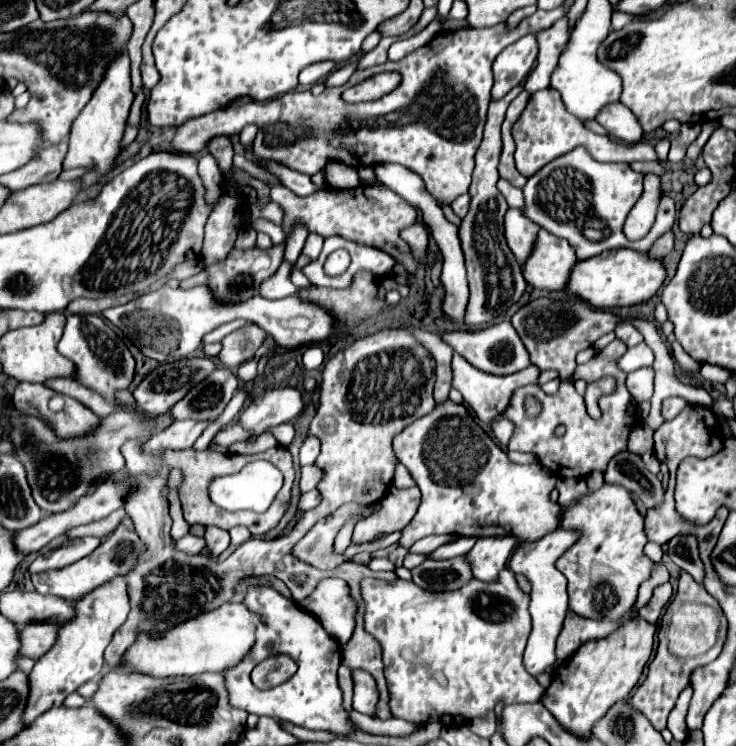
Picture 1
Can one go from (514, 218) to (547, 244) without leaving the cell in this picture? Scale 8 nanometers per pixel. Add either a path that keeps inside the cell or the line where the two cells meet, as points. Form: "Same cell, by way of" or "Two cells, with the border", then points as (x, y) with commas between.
Two cells, with the border (521, 265), (524, 265), (525, 259), (528, 259), (530, 248), (533, 247), (533, 241), (536, 239), (537, 236), (537, 231), (540, 231), (541, 229)

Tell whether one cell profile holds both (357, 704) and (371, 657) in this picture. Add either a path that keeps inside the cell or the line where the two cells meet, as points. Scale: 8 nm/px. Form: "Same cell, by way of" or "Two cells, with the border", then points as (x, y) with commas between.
Two cells, with the border (352, 669), (365, 670), (365, 673), (370, 674), (373, 681), (376, 681), (379, 700), (376, 704), (375, 716)

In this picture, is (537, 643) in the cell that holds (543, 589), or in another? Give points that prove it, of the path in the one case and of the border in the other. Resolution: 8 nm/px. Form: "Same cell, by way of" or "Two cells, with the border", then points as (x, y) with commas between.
Same cell, by way of (539, 616)

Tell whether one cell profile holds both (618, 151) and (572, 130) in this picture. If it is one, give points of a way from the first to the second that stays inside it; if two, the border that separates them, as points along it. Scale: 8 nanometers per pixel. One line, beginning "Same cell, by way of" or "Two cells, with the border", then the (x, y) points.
Same cell, by way of (594, 142)

